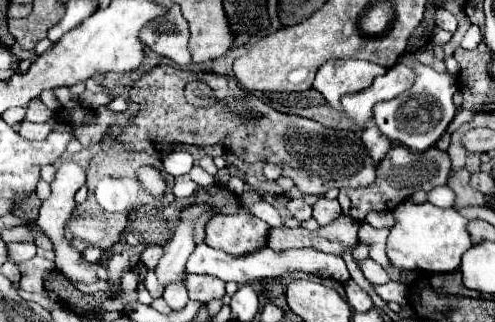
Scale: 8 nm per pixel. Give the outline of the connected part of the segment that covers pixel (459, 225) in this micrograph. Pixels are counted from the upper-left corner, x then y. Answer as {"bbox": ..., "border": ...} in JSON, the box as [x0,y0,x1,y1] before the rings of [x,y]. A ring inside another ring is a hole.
{"bbox":[388,201,474,273],"border":[[[402,201],[392,211],[396,223],[390,229],[388,237],[388,257],[390,261],[400,269],[422,269],[430,273],[450,273],[460,267],[462,255],[474,245],[470,239],[470,233],[466,233],[468,219],[460,215],[454,207],[442,209],[432,205],[430,201],[424,203],[412,203]]]}

